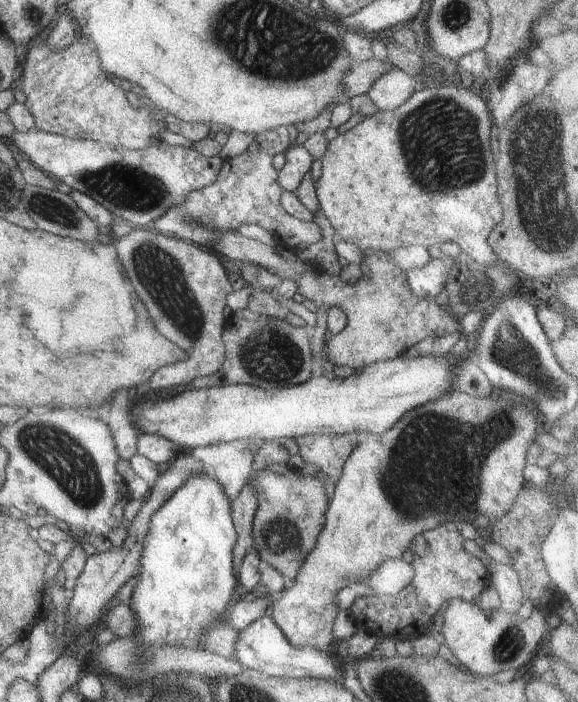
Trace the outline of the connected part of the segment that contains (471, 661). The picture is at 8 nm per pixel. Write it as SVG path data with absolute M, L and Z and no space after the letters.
M460 598L450 599L446 612L444 612L444 622L440 631L450 652L460 660L461 668L480 676L493 678L494 674L504 670L525 669L529 660L538 650L540 641L546 638L546 632L550 630L544 616L545 613L536 608L532 615L525 619L518 614L510 614L500 609L483 611L477 603L466 602Z

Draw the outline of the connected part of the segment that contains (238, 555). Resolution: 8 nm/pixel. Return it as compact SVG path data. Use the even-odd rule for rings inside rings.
M248 481L240 494L231 502L231 517L237 532L236 546L234 546L234 565L242 561L242 558L250 552L254 544L253 520L256 508L258 508L258 496L254 486Z

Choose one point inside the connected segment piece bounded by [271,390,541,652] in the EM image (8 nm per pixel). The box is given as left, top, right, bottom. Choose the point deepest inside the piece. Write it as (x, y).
(418, 475)

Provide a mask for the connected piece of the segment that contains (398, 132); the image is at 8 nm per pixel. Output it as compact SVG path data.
M450 82L444 86L436 83L427 83L423 88L419 88L404 104L394 108L394 110L377 111L373 115L368 115L364 121L360 122L352 129L343 134L336 135L334 140L330 140L326 154L322 160L322 174L315 184L316 194L320 208L324 216L334 228L337 239L348 244L356 244L360 250L380 250L386 253L394 252L398 248L408 248L408 246L421 246L430 248L438 246L440 242L456 242L462 248L462 253L471 256L482 266L492 266L498 260L496 253L492 250L488 242L488 236L495 226L502 222L502 208L496 198L496 174L494 174L494 158L490 152L490 122L489 106L481 96L473 93L469 88L466 90L463 84L460 86L450 86Z

